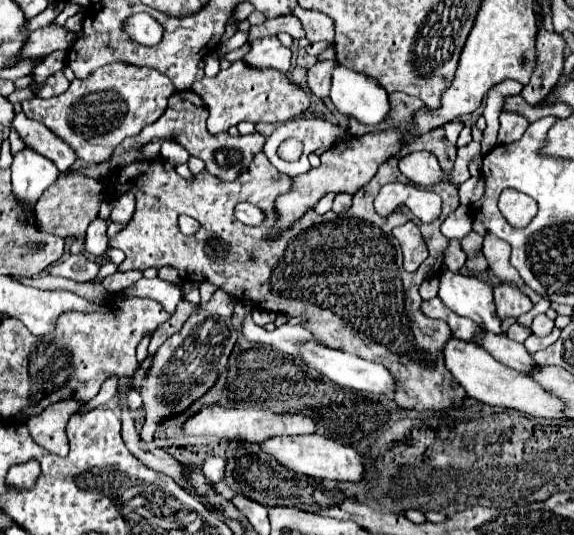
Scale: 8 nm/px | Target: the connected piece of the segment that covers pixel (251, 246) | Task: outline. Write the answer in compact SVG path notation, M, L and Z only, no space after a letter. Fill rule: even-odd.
M442 127L432 129L428 133L420 133L420 135L414 135L412 131L408 131L408 133L404 133L402 149L398 151L398 155L394 155L392 159L386 159L378 167L378 173L374 175L374 179L354 195L352 207L346 213L336 215L334 211L328 211L324 215L318 215L314 209L306 211L288 231L280 231L280 235L276 235L274 241L268 239L268 235L272 235L272 231L276 231L276 223L272 221L272 213L276 213L274 203L276 203L276 197L280 193L284 195L284 191L292 189L292 179L288 175L280 175L276 171L276 167L272 167L272 163L268 163L264 153L256 155L256 159L252 159L250 167L244 173L240 173L238 179L234 179L232 183L220 181L220 179L208 175L206 171L198 173L194 177L194 181L188 183L186 179L182 179L176 173L176 169L170 163L166 163L158 157L152 161L144 159L144 161L134 161L134 163L120 167L118 171L112 173L114 177L110 177L106 181L108 185L104 183L104 187L96 187L96 191L68 191L68 187L84 187L84 183L102 183L102 181L90 179L90 177L84 177L78 173L64 173L64 175L60 175L58 183L52 185L52 187L56 187L56 191L60 191L60 195L56 195L56 199L60 199L60 203L52 203L52 195L48 195L48 219L44 219L44 195L42 195L40 201L36 203L36 219L42 227L42 231L48 231L50 235L82 237L88 223L92 219L96 219L100 203L106 197L132 193L136 197L134 215L132 215L130 223L109 242L110 248L122 249L126 253L126 259L118 265L118 271L130 271L130 269L144 271L148 267L158 269L164 265L172 265L178 269L182 281L210 281L216 287L224 289L228 295L234 295L236 299L250 303L252 307L272 311L276 315L306 317L306 321L300 325L308 327L308 331L312 331L312 335L316 335L318 341L324 341L332 349L340 349L344 353L354 353L366 361L372 361L372 363L376 361L376 363L382 363L384 367L388 367L388 371L392 371L392 375L396 375L396 379L400 379L400 391L396 391L396 395L394 395L394 401L398 407L416 409L416 411L432 411L432 409L438 411L438 409L448 409L452 405L460 405L466 391L446 371L444 361L442 361L442 347L448 341L448 337L452 337L452 333L448 331L448 325L444 321L428 319L420 311L422 297L418 293L418 287L424 279L428 279L434 273L434 269L436 269L436 273L442 269L448 239L440 233L440 225L460 205L458 203L458 189L450 183L438 183L432 187L434 193L438 193L442 197L442 215L438 217L438 221L426 225L422 237L428 245L430 255L418 267L418 271L414 271L412 275L408 275L408 271L404 271L404 267L402 267L400 253L398 253L398 241L392 237L394 223L388 223L388 217L376 215L376 209L372 205L372 201L378 195L382 185L386 185L390 181L408 183L408 179L398 171L398 159L404 153L408 155L412 151L434 153L444 171L448 171L456 159L456 147L446 139ZM240 201L250 201L250 203L258 205L260 209L264 209L266 211L264 225L248 227L248 225L240 223L234 217L234 207ZM180 213L186 213L186 215L200 221L200 231L196 235L186 237L180 233L180 229L178 229L178 215Z

